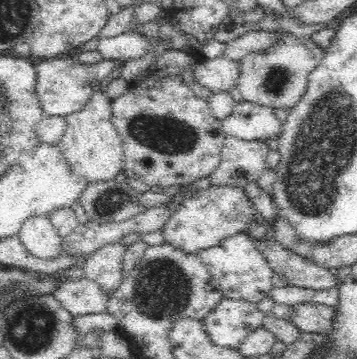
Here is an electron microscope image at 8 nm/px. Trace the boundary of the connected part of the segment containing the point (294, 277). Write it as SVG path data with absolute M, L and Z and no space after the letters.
M271 236L270 239L255 238L255 242L257 249L274 274L286 278L287 283L291 286L325 290L335 288L341 282L329 269L285 249Z

